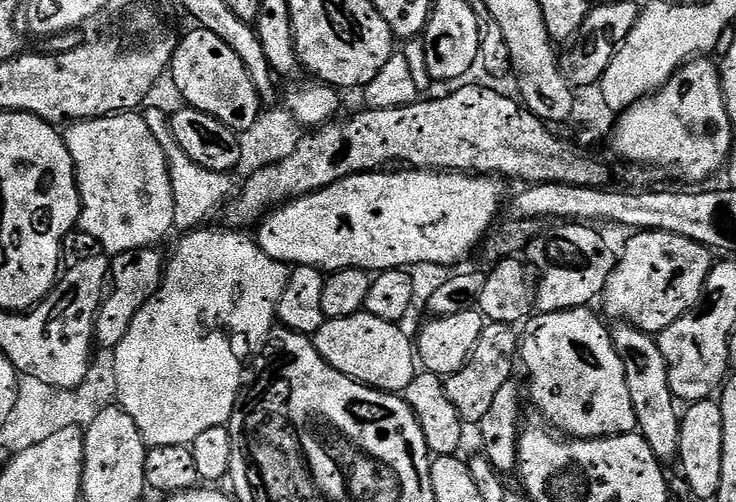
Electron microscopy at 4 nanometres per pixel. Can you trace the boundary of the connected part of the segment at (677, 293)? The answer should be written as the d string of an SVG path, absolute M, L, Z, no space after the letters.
M636 232L629 236L632 237L629 238L624 253L619 253L616 269L610 274L602 293L603 315L613 316L613 321L627 322L643 332L658 334L700 303L705 295L704 283L714 263L713 253L703 244L669 232Z

